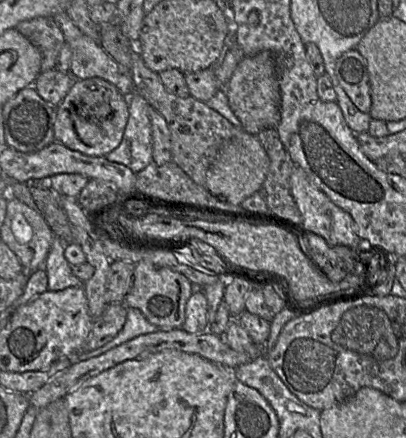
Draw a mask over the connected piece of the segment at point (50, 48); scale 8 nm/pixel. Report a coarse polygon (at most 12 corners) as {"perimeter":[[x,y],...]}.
{"perimeter":[[53,16],[16,28],[40,51],[41,72],[54,69],[66,40]]}

